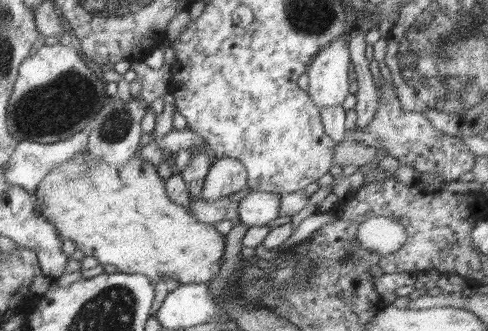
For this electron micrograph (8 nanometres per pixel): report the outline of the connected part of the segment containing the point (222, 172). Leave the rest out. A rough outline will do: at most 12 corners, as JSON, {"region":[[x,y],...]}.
{"region":[[218,158],[204,179],[202,200],[246,189],[238,159]]}

